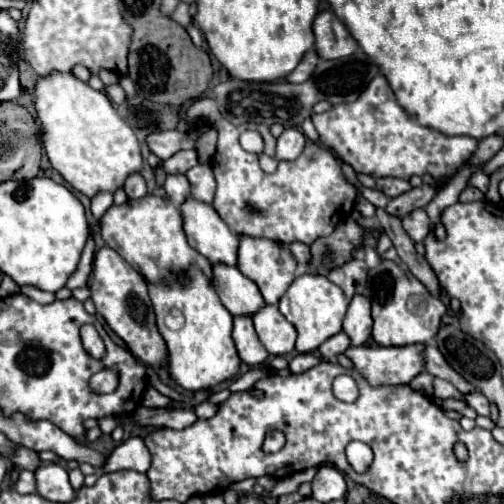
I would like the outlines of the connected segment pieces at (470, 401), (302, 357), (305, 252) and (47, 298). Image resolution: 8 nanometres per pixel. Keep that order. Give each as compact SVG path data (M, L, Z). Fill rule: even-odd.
M476 392L476 394L464 394L464 400L466 400L466 404L470 408L476 410L476 414L480 414L480 416L488 416L490 414L490 404L484 398L484 394L480 394L480 392Z
M298 354L298 356L294 356L294 358L288 362L288 370L290 370L292 374L302 374L302 372L306 372L308 368L316 366L320 360L322 360L322 358L316 358L314 354Z
M292 242L292 244L284 244L284 246L288 246L290 254L296 258L296 262L298 262L298 264L306 264L306 262L310 260L310 250L308 250L308 246L306 246L306 244Z
M20 286L20 292L26 294L28 298L32 298L32 300L40 302L40 304L50 304L54 300L52 292L44 292L44 290L36 288L36 286Z

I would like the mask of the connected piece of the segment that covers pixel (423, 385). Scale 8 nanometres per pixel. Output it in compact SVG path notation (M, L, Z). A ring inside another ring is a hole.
M420 372L416 378L412 378L410 382L410 388L416 390L416 392L422 392L424 396L432 396L432 376L426 374L426 372Z

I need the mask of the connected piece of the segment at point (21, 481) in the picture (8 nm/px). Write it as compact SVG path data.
M22 470L16 482L16 492L18 494L32 494L36 492L36 484L34 484L34 474L30 470Z

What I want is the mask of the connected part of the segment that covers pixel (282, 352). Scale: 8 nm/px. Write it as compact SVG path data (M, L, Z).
M264 306L254 314L254 328L262 346L274 356L286 356L294 350L296 330L280 314L278 306Z

